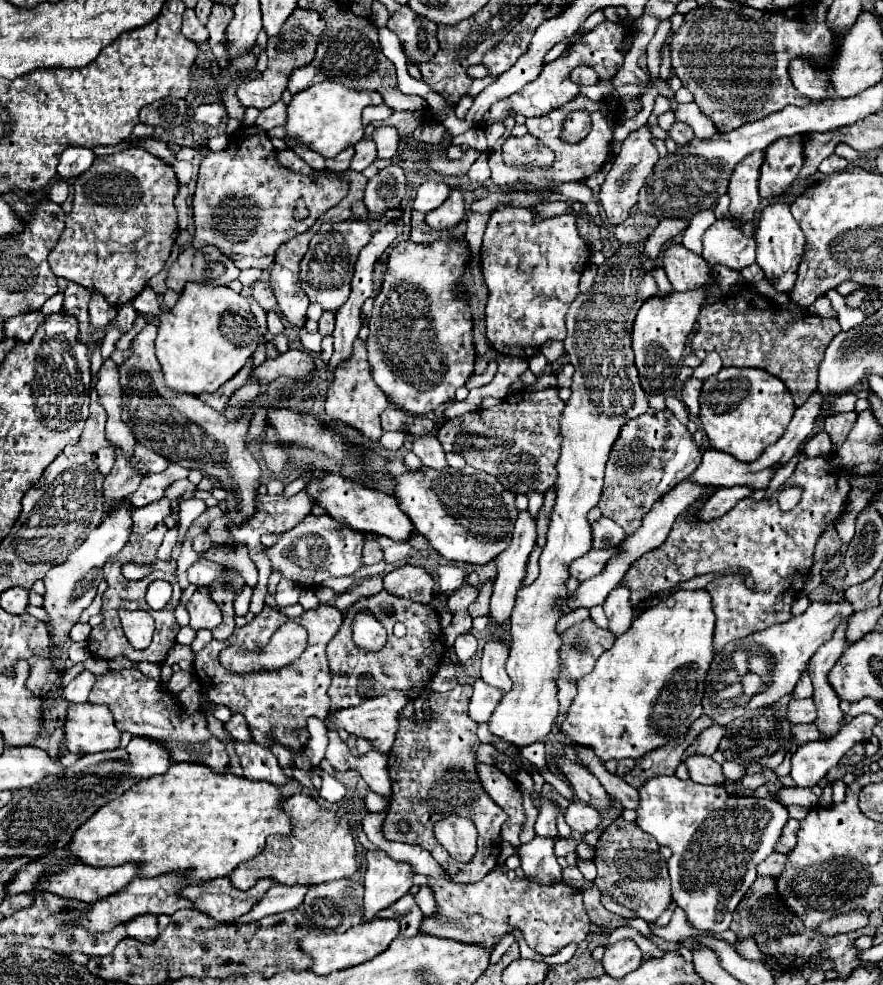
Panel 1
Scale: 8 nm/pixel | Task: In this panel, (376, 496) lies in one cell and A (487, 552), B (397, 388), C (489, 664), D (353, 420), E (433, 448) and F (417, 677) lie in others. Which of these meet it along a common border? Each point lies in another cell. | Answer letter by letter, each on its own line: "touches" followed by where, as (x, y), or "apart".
A: touches (405, 512)
B: apart
C: apart
D: apart
E: apart
F: apart

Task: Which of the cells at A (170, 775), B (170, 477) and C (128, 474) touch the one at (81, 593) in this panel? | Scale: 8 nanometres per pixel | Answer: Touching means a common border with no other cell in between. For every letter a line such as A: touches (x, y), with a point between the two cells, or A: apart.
A: apart
B: touches (128, 503)
C: touches (115, 504)

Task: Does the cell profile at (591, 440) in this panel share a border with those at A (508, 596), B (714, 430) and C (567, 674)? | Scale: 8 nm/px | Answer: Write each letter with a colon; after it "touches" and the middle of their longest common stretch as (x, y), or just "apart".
A: touches (514, 603)
B: apart
C: touches (558, 673)

